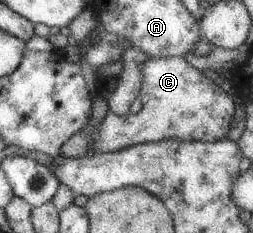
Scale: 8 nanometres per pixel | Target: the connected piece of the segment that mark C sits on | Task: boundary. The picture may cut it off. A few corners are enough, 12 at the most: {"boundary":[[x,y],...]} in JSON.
{"boundary":[[184,57],[141,63],[143,107],[107,111],[96,154],[227,138],[235,103]]}

